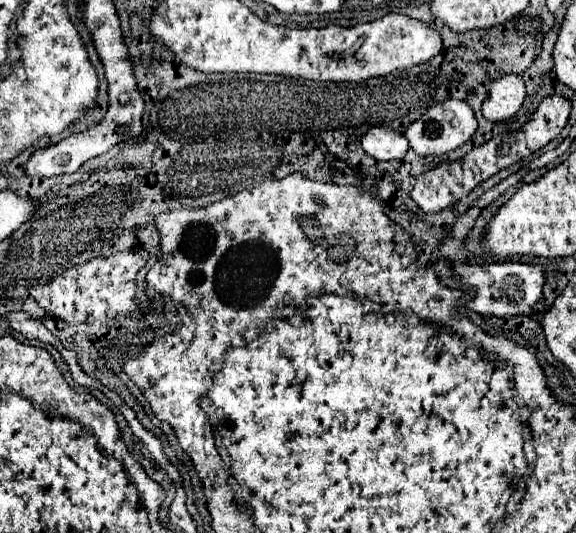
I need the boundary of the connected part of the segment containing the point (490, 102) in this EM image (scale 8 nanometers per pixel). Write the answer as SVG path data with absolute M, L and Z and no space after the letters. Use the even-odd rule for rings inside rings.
M504 75L488 83L488 97L482 103L482 115L488 121L506 121L518 113L526 97L520 75Z

